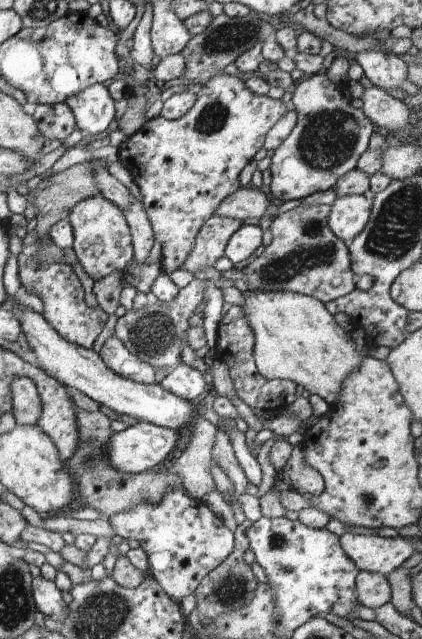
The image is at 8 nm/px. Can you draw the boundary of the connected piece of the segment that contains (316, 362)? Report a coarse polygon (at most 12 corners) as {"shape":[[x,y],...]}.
{"shape":[[239,286],[259,374],[330,406],[365,357],[315,297]]}

